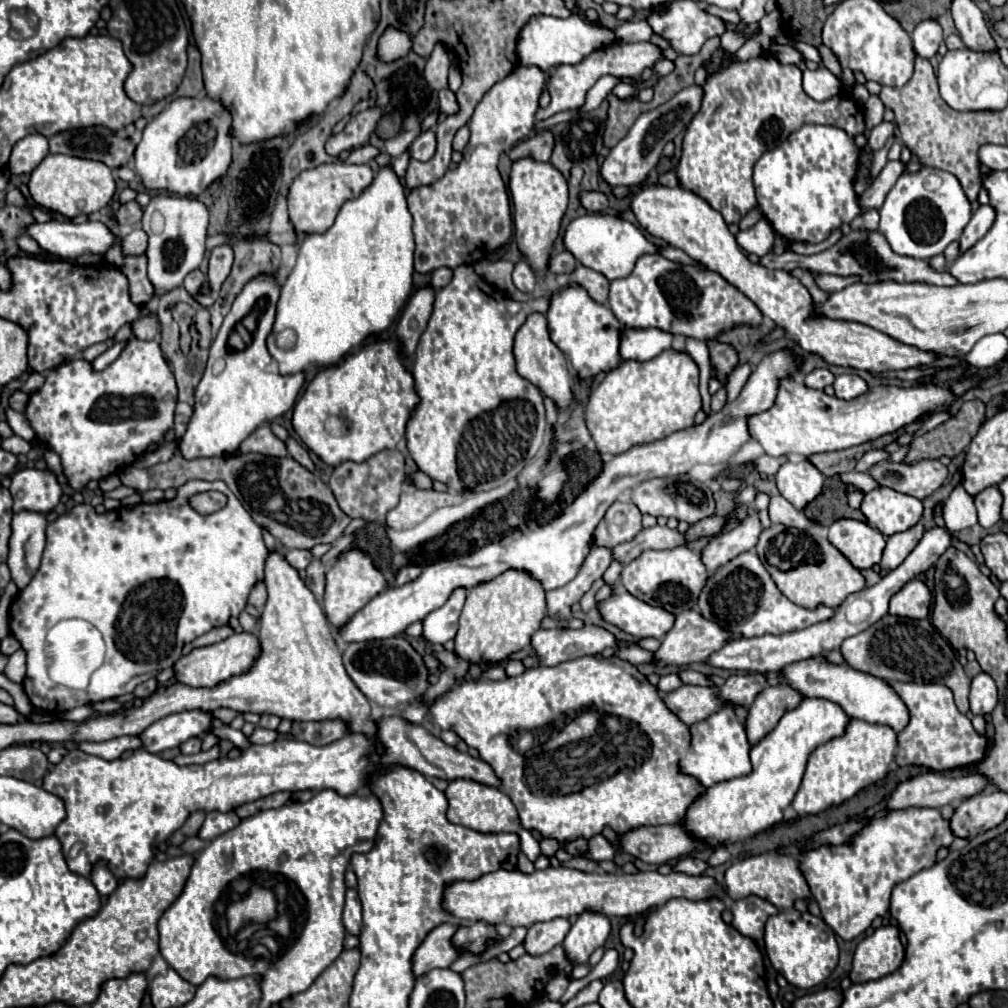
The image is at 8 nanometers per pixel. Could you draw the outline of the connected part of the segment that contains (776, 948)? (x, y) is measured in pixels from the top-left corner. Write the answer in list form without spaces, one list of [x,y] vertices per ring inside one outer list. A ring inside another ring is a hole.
[[[794,910],[794,912],[780,912],[772,916],[766,922],[764,944],[772,968],[780,972],[788,980],[788,984],[796,988],[808,990],[818,986],[832,974],[832,970],[838,964],[838,942],[834,932],[822,918],[816,918],[810,912],[802,914]]]

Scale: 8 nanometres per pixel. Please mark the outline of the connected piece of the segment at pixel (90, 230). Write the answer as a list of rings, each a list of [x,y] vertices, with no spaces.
[[[46,222],[32,224],[28,234],[50,254],[62,260],[76,260],[82,254],[106,254],[122,240],[102,222]]]

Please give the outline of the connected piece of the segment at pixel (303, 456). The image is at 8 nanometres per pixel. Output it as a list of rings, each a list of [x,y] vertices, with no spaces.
[[[288,438],[288,440],[286,440],[286,448],[288,448],[288,454],[290,454],[296,462],[300,462],[300,464],[302,464],[304,468],[308,468],[308,470],[314,470],[314,464],[312,464],[306,448],[300,446],[294,438]]]

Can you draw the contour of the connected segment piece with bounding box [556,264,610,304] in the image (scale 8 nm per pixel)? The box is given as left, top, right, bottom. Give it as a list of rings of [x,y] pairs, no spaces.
[[[578,264],[572,274],[560,274],[560,276],[556,276],[556,280],[558,280],[560,286],[566,286],[568,282],[576,282],[590,294],[590,298],[594,298],[600,304],[606,304],[606,294],[608,294],[608,288],[610,288],[610,280],[604,274],[600,274],[592,268],[586,268],[582,264]]]

